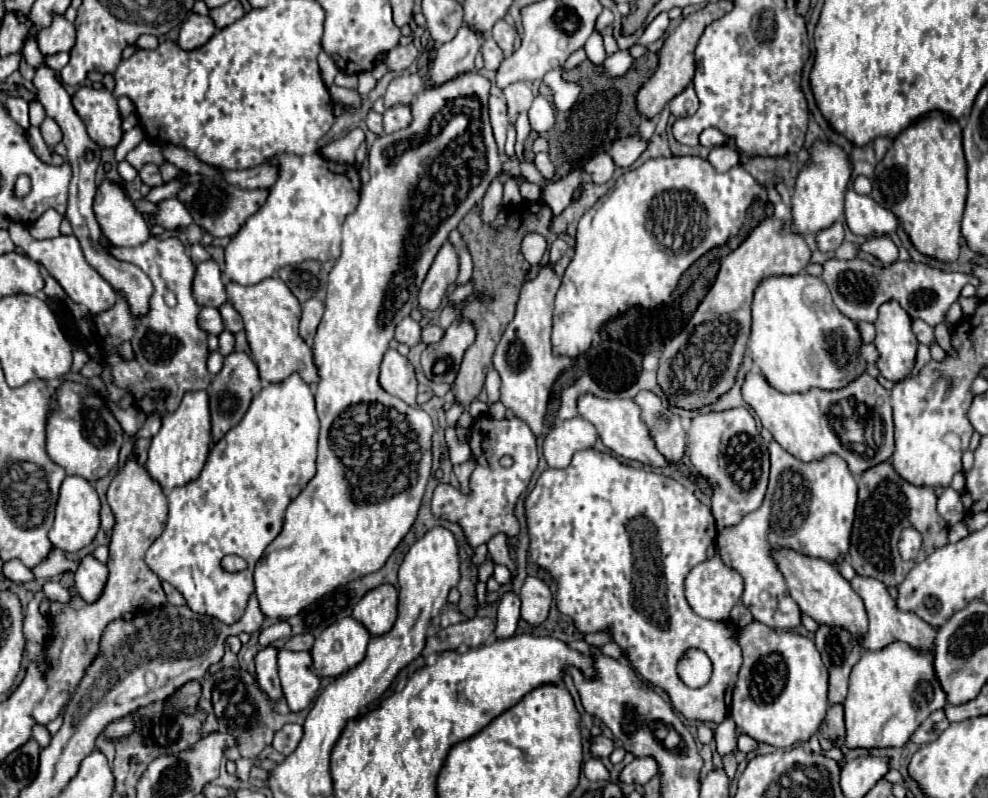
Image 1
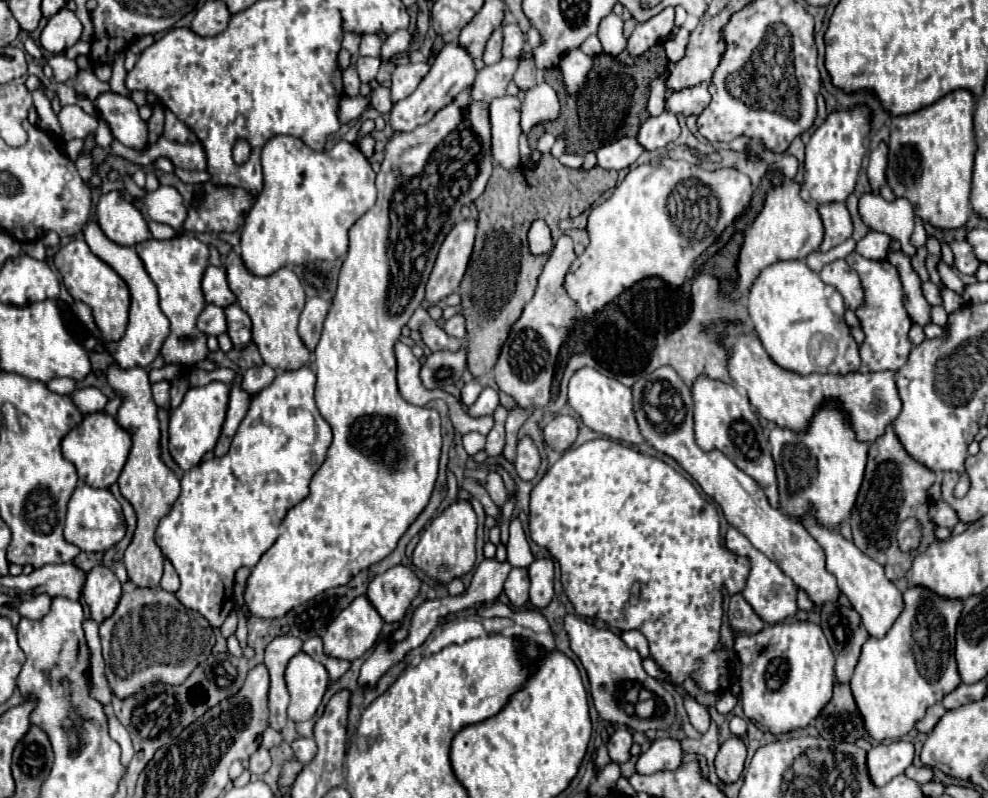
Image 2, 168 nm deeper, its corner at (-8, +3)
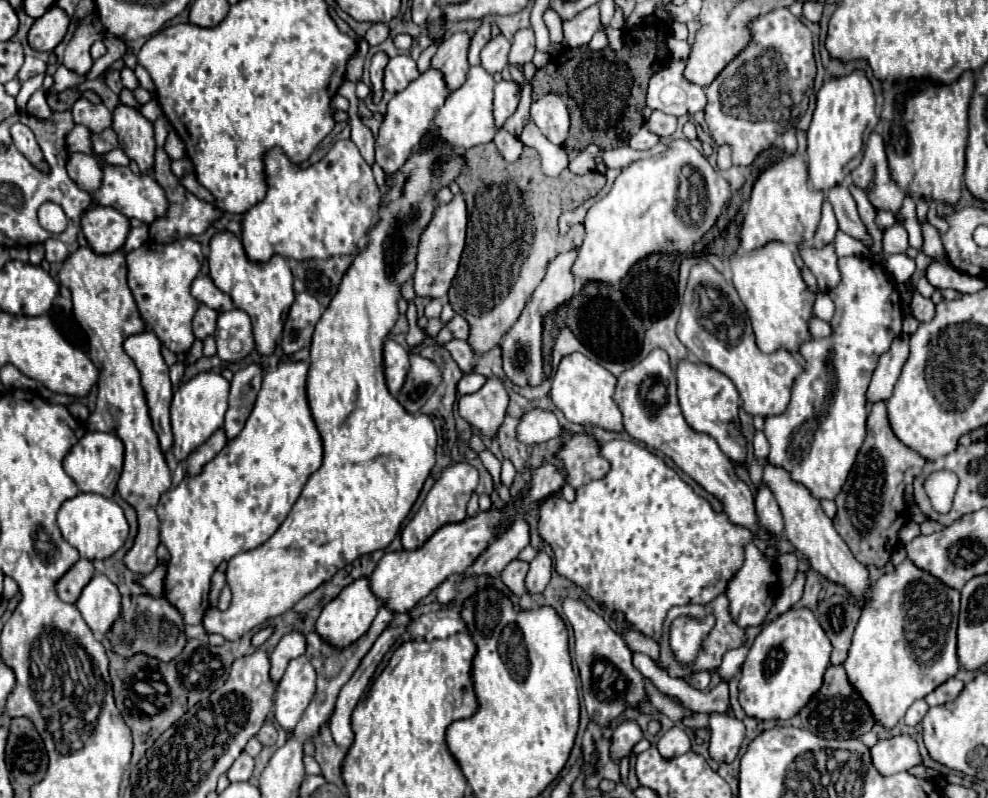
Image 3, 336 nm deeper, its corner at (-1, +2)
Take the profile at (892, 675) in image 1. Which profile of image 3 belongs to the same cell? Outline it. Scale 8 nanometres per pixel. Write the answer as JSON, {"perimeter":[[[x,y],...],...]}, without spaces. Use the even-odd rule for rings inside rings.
{"perimeter":[[[904,560],[892,572],[882,574],[872,586],[870,602],[862,610],[862,616],[856,624],[844,668],[850,684],[854,684],[854,690],[862,696],[862,700],[866,700],[870,712],[874,712],[874,720],[880,722],[884,730],[892,730],[904,718],[908,706],[920,698],[926,698],[930,692],[934,692],[934,688],[954,678],[960,670],[956,658],[958,608],[960,592],[942,584],[928,572],[918,570],[910,560]]]}

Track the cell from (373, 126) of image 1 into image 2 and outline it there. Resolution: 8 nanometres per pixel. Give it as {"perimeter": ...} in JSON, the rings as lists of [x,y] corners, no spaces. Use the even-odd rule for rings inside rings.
{"perimeter":[[[379,85],[377,89],[373,89],[373,93],[371,93],[371,107],[375,107],[381,115],[387,113],[387,111],[391,111],[393,103],[391,103],[391,91],[389,91],[389,87]]]}

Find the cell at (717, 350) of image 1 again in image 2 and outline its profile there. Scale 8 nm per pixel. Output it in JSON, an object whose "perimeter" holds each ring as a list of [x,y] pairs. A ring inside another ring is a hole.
{"perimeter":[[[783,181],[783,185],[773,187],[767,193],[761,213],[745,231],[745,241],[737,265],[739,285],[743,289],[749,289],[749,283],[753,283],[753,279],[761,273],[761,269],[765,269],[769,263],[775,263],[777,259],[805,259],[811,251],[815,251],[821,245],[821,239],[823,229],[817,207],[801,197],[799,183]]]}

